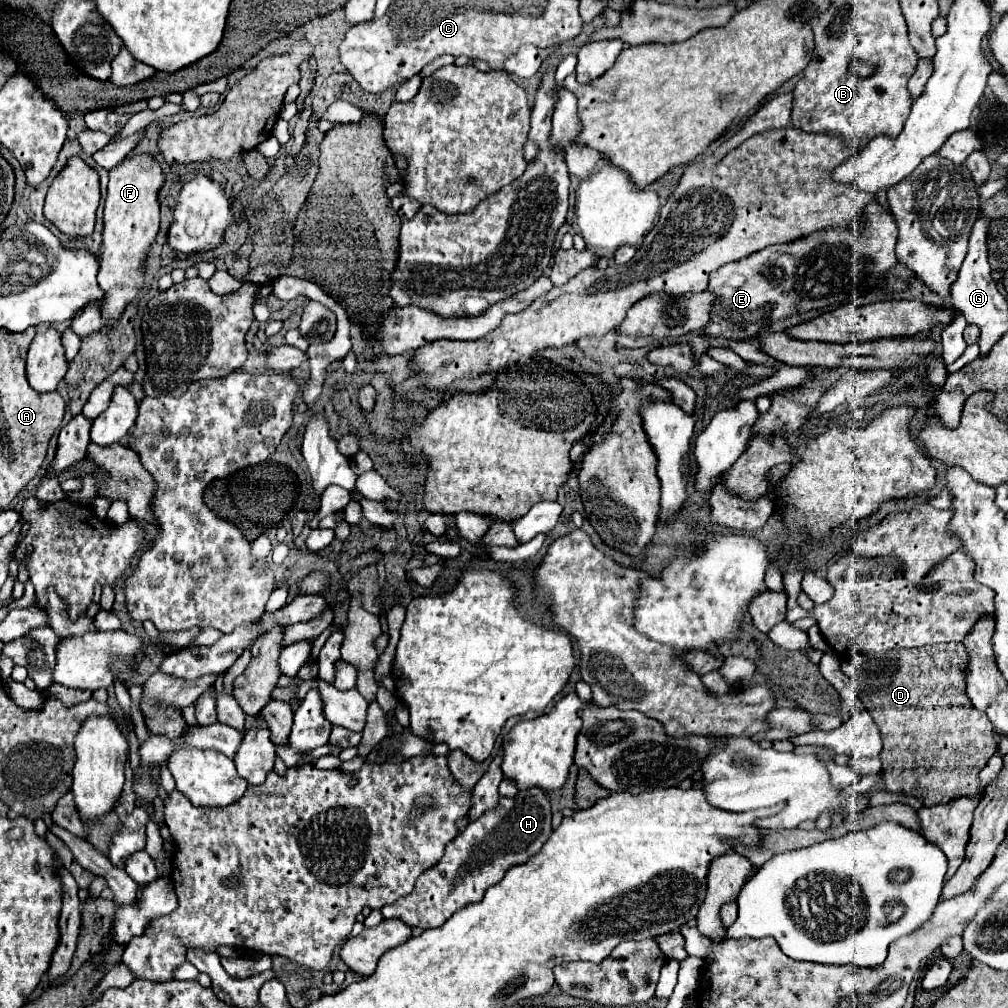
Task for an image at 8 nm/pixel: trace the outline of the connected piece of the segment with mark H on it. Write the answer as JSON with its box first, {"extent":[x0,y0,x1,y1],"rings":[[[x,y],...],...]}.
{"extent":[381,789,551,929],"rings":[[[525,789],[515,797],[501,797],[495,809],[471,821],[445,849],[441,861],[417,877],[415,889],[381,909],[385,919],[401,919],[409,927],[431,929],[443,925],[455,911],[483,899],[491,885],[497,885],[509,867],[535,855],[551,835],[551,805],[543,789]]]}

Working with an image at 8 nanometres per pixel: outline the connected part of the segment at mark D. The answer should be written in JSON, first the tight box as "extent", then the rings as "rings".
{"extent":[857,643,997,807],"rings":[[[963,643],[923,645],[915,649],[891,649],[881,659],[871,659],[865,673],[873,673],[873,689],[857,689],[857,697],[879,725],[883,751],[879,755],[883,763],[883,781],[889,793],[905,793],[925,801],[925,807],[947,803],[955,797],[973,795],[979,791],[977,775],[989,757],[997,751],[997,741],[991,721],[983,711],[977,711],[965,697],[965,671],[969,655]]]}

